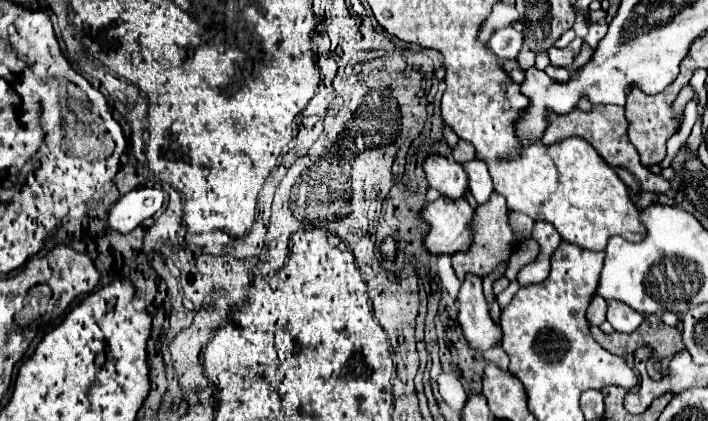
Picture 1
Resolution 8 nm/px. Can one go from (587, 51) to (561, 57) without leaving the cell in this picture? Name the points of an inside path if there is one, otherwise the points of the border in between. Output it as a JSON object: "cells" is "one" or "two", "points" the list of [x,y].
{"cells":"two","points":[[571,71],[572,63],[574,63],[574,59],[576,59],[576,56],[580,53],[583,41]]}

